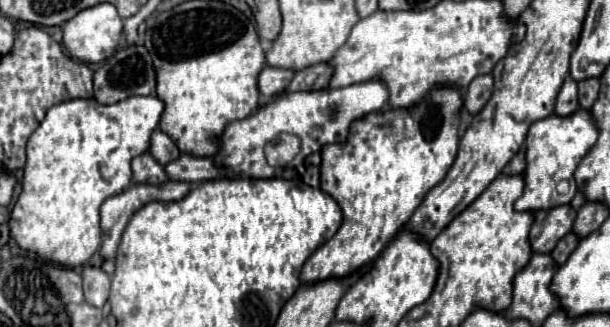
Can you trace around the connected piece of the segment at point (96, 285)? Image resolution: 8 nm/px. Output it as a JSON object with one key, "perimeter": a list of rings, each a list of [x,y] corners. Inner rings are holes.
{"perimeter":[[[85,267],[83,269],[85,299],[93,307],[105,305],[105,301],[109,297],[109,285],[111,285],[111,277],[107,273],[103,273],[101,269],[97,269],[97,267]]]}

